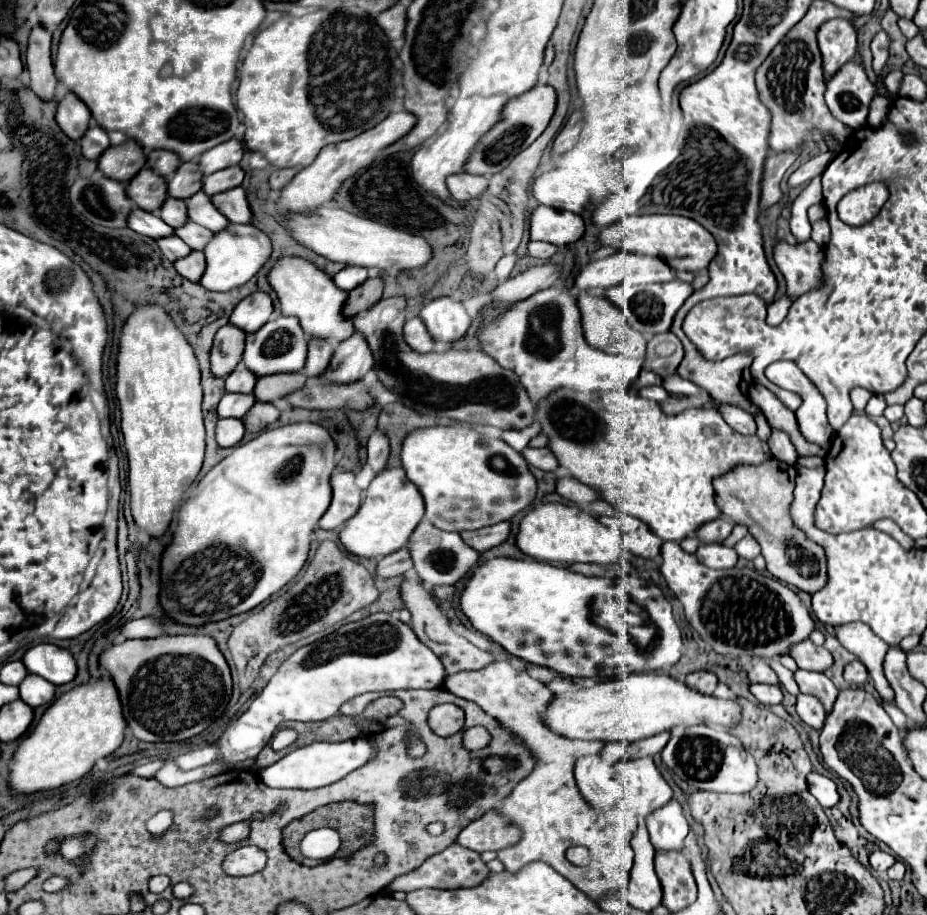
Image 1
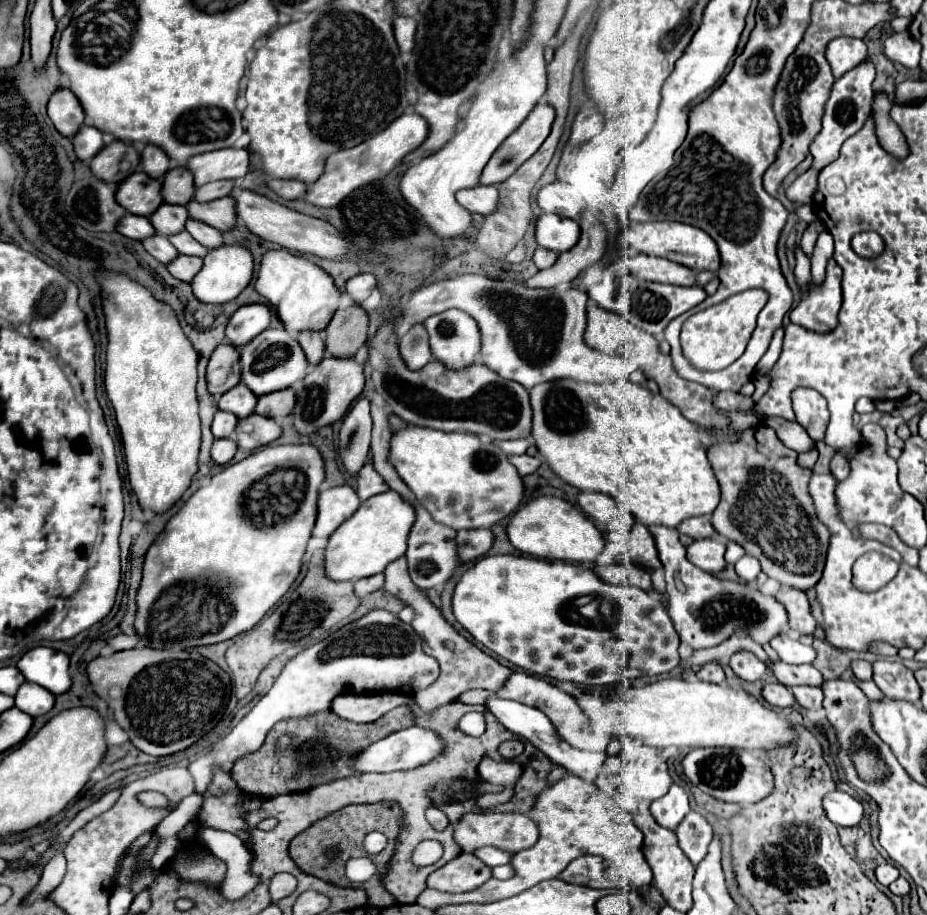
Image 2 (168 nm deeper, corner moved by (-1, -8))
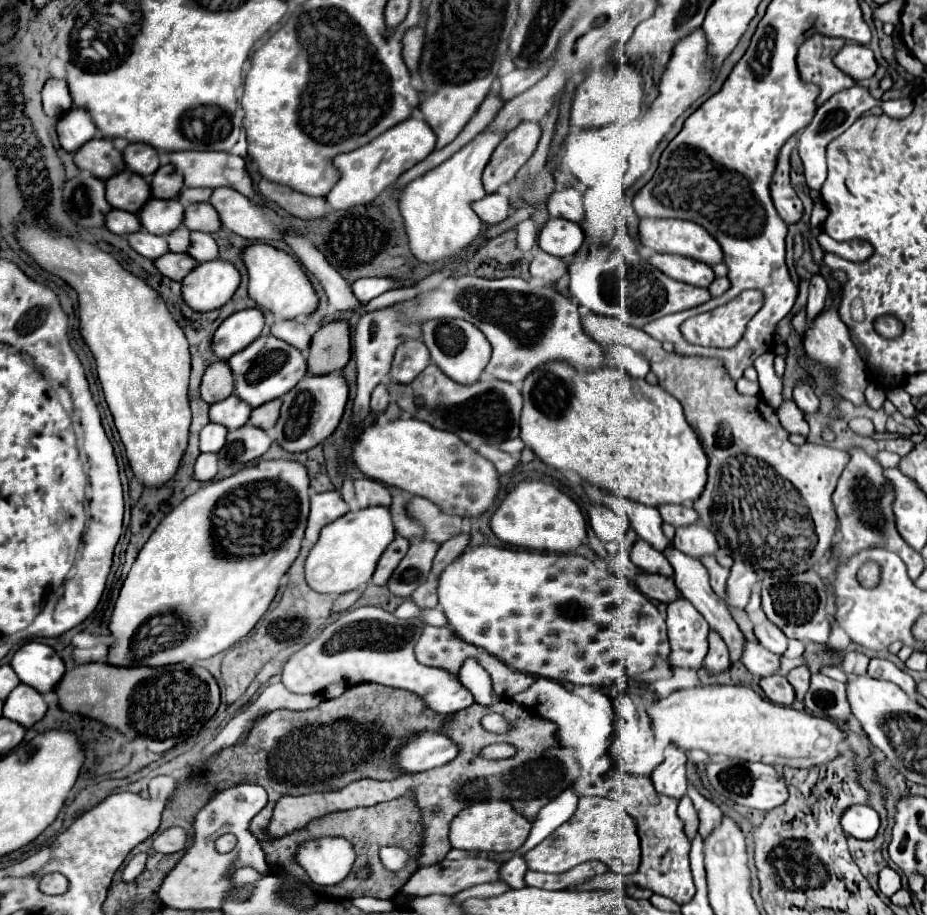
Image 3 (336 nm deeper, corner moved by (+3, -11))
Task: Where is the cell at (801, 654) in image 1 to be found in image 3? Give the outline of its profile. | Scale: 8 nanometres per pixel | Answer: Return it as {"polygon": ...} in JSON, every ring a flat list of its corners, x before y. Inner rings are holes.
{"polygon":[[771,621,755,625,755,635,757,635,759,643,765,649,769,649,771,653,781,657,787,651,787,637,785,637,785,633,777,625,773,625]]}

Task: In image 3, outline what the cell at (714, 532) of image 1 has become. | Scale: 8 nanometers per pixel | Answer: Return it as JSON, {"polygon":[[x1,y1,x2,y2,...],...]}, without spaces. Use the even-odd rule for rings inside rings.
{"polygon":[[661,505,659,513,663,521,673,527,687,527,699,521,699,515,691,505]]}

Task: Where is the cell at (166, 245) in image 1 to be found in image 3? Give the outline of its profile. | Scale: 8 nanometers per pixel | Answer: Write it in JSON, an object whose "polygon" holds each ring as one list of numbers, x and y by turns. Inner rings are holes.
{"polygon":[[137,231,137,233,131,233,127,235,127,241,129,245,143,257,147,259,157,259,165,253,169,253,169,247,167,247,167,241,165,237,157,237,157,235,151,235,147,231]]}

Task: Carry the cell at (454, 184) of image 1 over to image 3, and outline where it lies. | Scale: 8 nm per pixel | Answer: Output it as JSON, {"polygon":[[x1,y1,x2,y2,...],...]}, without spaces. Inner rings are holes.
{"polygon":[[491,193,491,195,485,195,483,199,475,201,473,203,473,211,477,211,479,219,485,221,487,225,495,225,495,223,501,223,507,215,509,215,509,199,499,195,499,193]]}

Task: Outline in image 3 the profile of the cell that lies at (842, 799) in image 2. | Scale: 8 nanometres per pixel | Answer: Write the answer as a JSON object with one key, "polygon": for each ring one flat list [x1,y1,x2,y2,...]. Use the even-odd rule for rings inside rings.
{"polygon":[[867,805,847,807,843,819,839,819,843,831,855,839,873,839,879,829,879,815]]}

